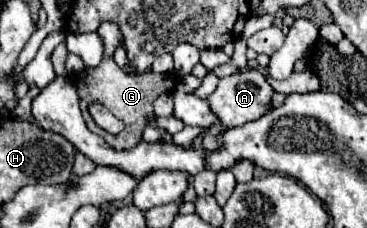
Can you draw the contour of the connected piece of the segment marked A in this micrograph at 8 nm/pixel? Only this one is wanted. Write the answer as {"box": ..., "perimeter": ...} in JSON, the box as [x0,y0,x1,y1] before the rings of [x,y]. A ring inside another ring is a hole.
{"box":[206,68,274,128],"perimeter":[[[246,68],[240,74],[220,78],[216,90],[210,94],[210,98],[206,98],[206,102],[208,102],[210,110],[214,112],[214,116],[224,126],[234,128],[234,126],[244,126],[246,122],[252,122],[252,120],[260,118],[262,114],[266,114],[272,94],[274,94],[274,88],[266,82],[266,76],[262,74],[262,70]]]}

